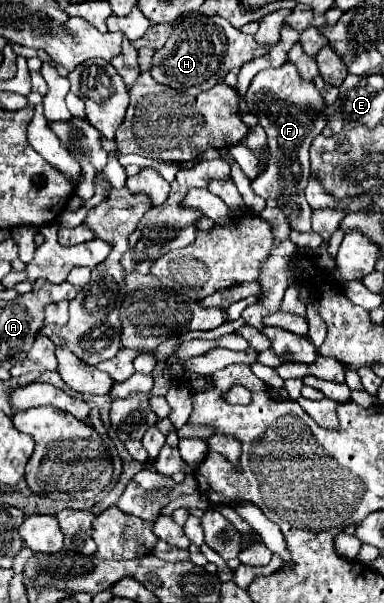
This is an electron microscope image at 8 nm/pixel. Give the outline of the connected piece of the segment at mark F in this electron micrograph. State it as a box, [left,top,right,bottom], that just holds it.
[245,62,327,232]

